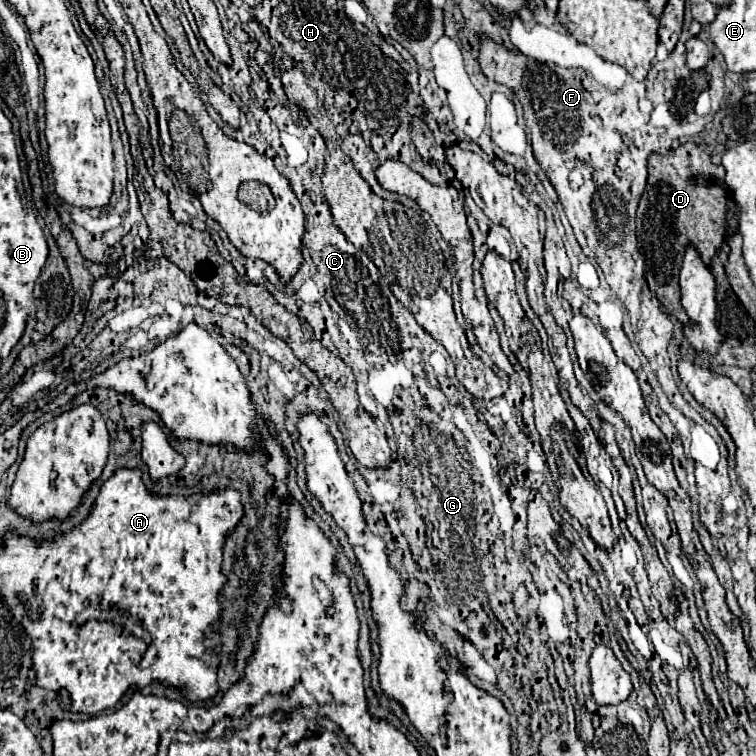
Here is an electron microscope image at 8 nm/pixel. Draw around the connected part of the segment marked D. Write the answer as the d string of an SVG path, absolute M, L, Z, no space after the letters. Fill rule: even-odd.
M686 142L680 148L668 152L654 152L648 158L648 182L642 192L636 210L636 238L644 256L646 268L652 276L648 282L666 308L678 322L688 324L686 312L680 304L678 274L682 266L682 254L686 244L694 244L702 254L702 260L710 264L710 258L718 252L726 237L726 184L724 168L714 166L710 154L698 144Z

